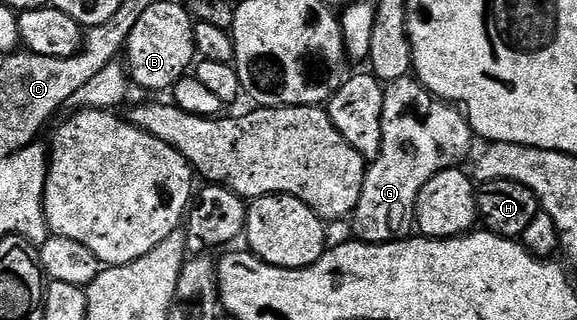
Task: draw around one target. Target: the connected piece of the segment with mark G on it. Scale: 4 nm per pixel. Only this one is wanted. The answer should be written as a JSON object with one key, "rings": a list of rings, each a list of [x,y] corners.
{"rings":[[[412,75],[385,84],[384,90],[383,142],[377,157],[366,167],[363,194],[351,217],[356,239],[366,244],[402,239],[414,227],[419,190],[435,174],[464,165],[475,143],[464,111],[438,100]]]}

